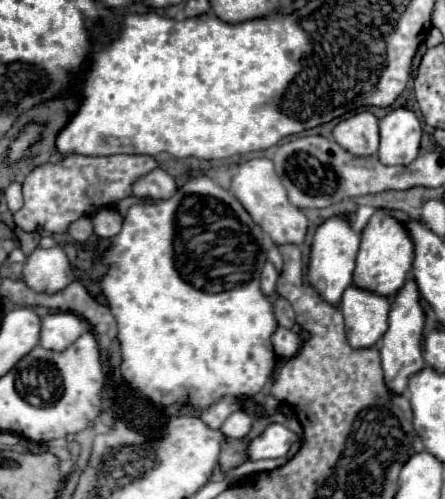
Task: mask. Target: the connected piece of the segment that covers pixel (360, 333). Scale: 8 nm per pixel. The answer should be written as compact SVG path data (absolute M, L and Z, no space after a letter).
M347 287L341 299L341 313L345 317L347 341L353 349L373 347L387 331L387 315L391 303L359 287Z

